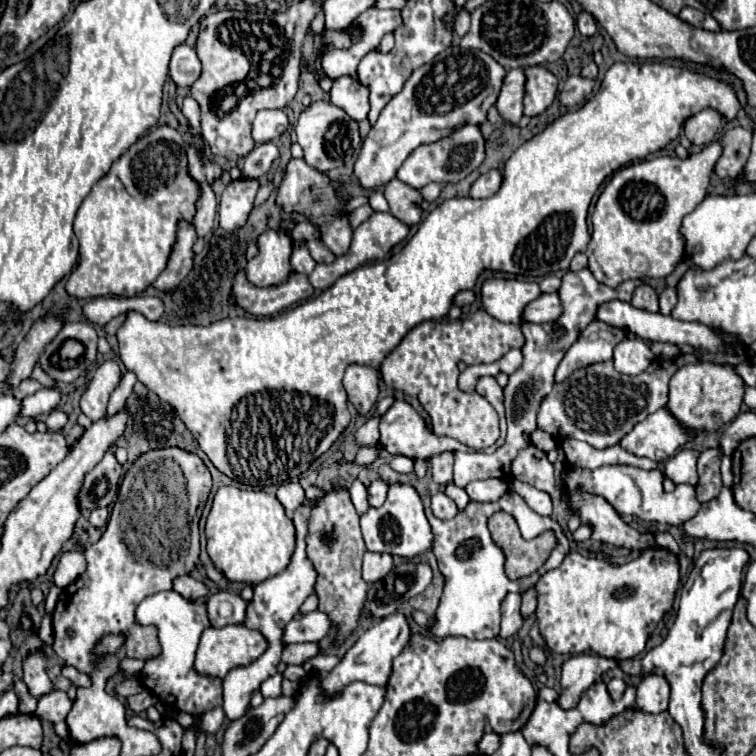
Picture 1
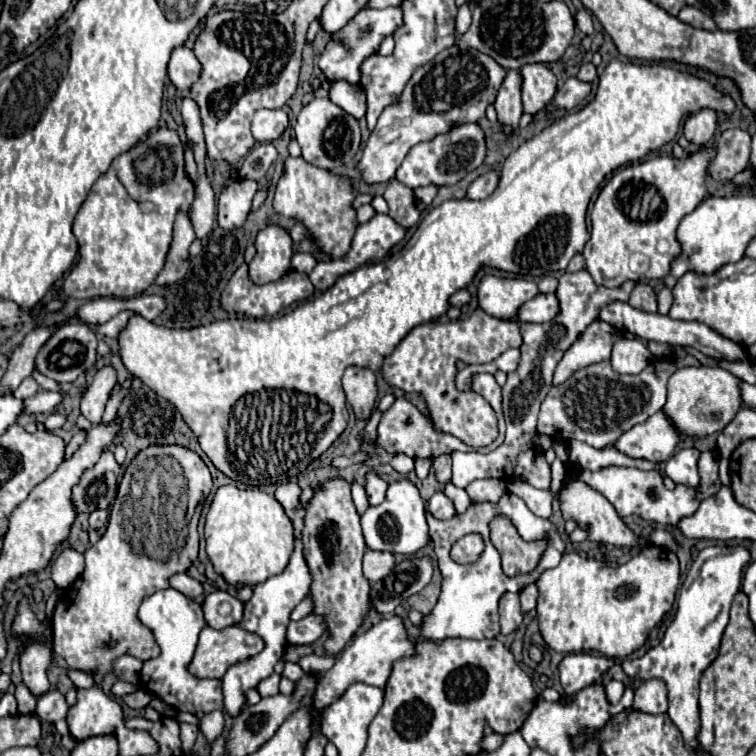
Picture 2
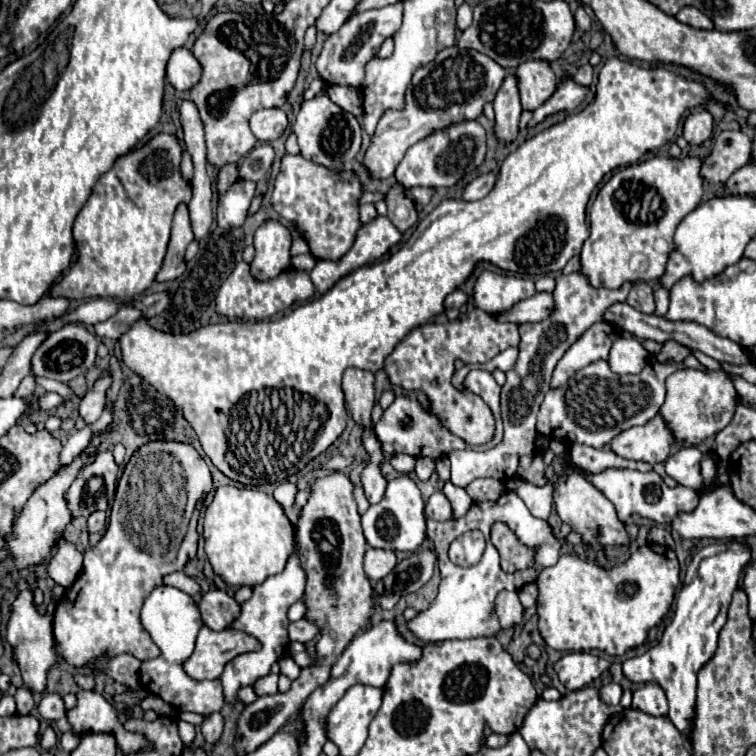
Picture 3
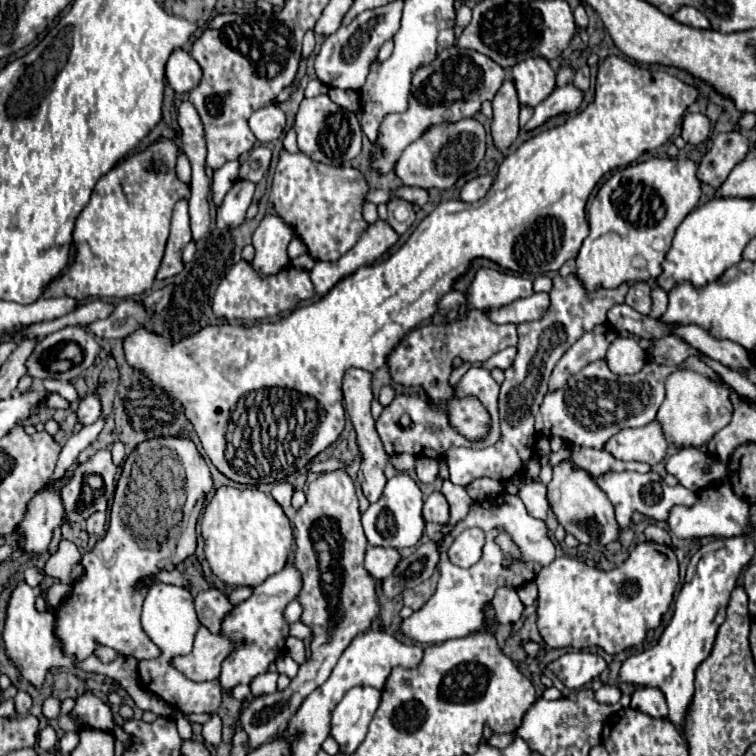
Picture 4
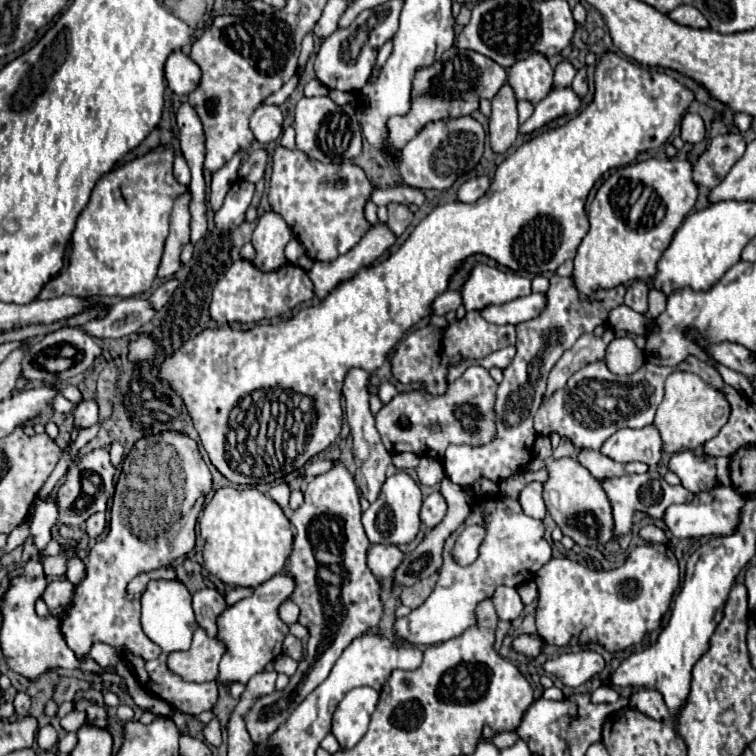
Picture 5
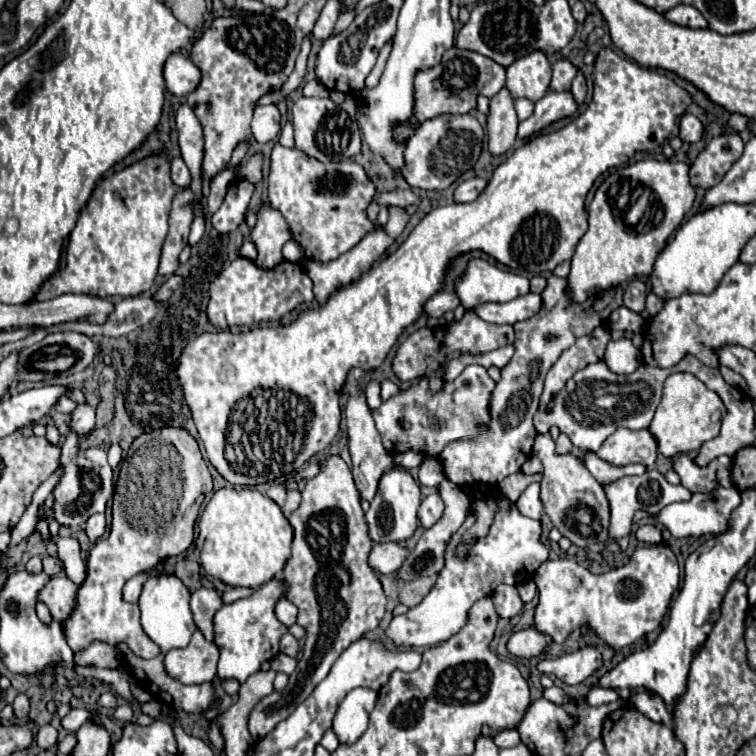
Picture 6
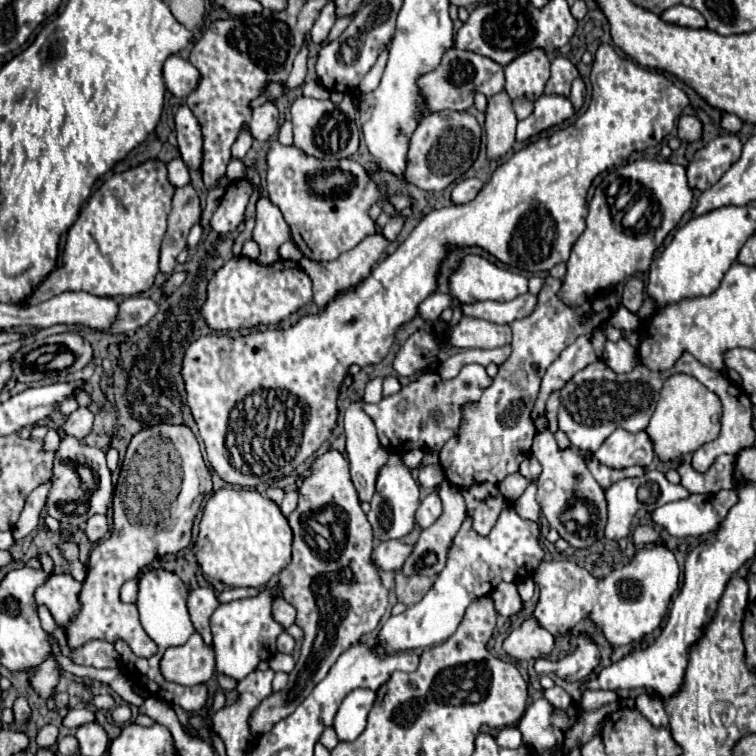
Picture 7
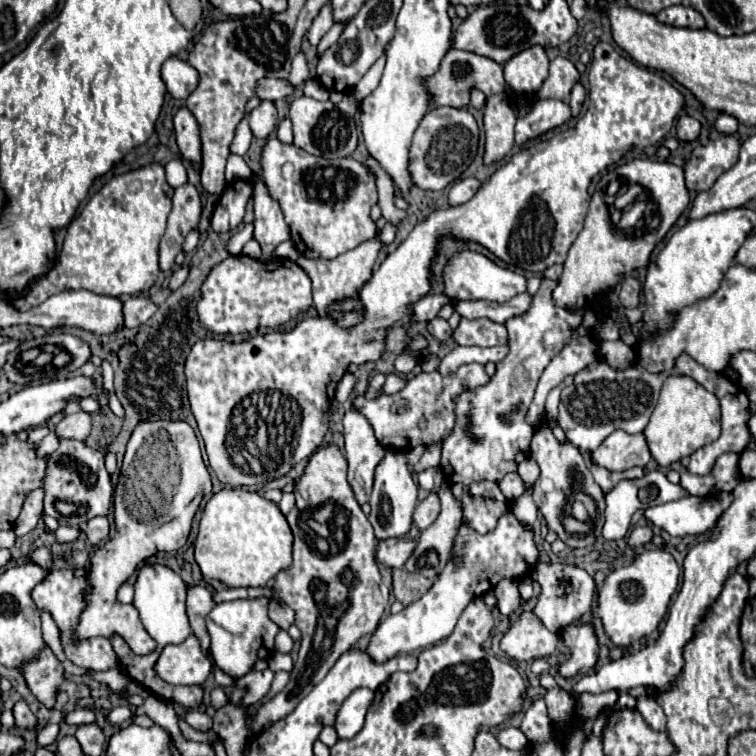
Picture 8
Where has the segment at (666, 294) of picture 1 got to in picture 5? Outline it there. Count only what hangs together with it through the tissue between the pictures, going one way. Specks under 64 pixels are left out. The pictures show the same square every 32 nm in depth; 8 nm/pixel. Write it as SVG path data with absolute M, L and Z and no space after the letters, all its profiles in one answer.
M652 288L650 294L648 294L648 312L644 312L644 316L648 316L650 320L654 320L664 308L666 308L666 298L664 298L664 294Z

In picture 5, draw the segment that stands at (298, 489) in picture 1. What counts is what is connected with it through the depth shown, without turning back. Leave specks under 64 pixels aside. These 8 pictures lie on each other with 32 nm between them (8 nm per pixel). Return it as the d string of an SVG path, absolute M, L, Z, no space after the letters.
M278 484L278 486L270 488L268 496L270 496L272 500L276 500L282 508L286 508L286 506L288 506L288 496L290 496L290 488L288 488L288 484Z

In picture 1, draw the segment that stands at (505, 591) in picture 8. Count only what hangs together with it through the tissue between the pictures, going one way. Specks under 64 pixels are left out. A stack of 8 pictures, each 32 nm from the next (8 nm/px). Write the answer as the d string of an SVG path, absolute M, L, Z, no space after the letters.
M508 594L504 596L504 604L500 608L502 612L502 630L500 636L508 638L514 636L522 626L522 614L520 614L520 594Z

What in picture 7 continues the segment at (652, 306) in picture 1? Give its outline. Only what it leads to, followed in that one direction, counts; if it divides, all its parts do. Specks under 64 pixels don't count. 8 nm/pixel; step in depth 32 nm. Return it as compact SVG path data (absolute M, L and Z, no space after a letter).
M630 276L622 290L622 306L626 306L630 312L636 312L642 306L644 296L644 282L640 278Z

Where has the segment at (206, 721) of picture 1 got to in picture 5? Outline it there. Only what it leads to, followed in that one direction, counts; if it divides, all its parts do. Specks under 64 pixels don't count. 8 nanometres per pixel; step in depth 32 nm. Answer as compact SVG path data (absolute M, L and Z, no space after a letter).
M214 718L212 722L206 724L206 728L204 728L204 738L206 738L206 742L208 742L210 746L214 746L214 748L218 748L218 746L222 744L222 730L220 730L218 718Z

